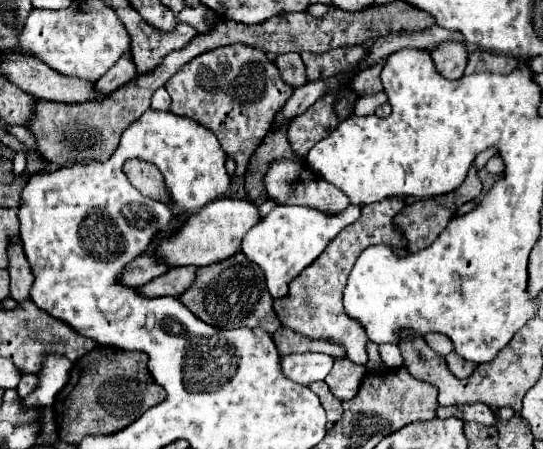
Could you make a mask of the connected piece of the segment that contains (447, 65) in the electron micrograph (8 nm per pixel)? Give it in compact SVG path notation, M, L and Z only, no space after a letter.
M442 43L432 49L432 59L438 71L448 79L460 79L468 61L464 43Z

